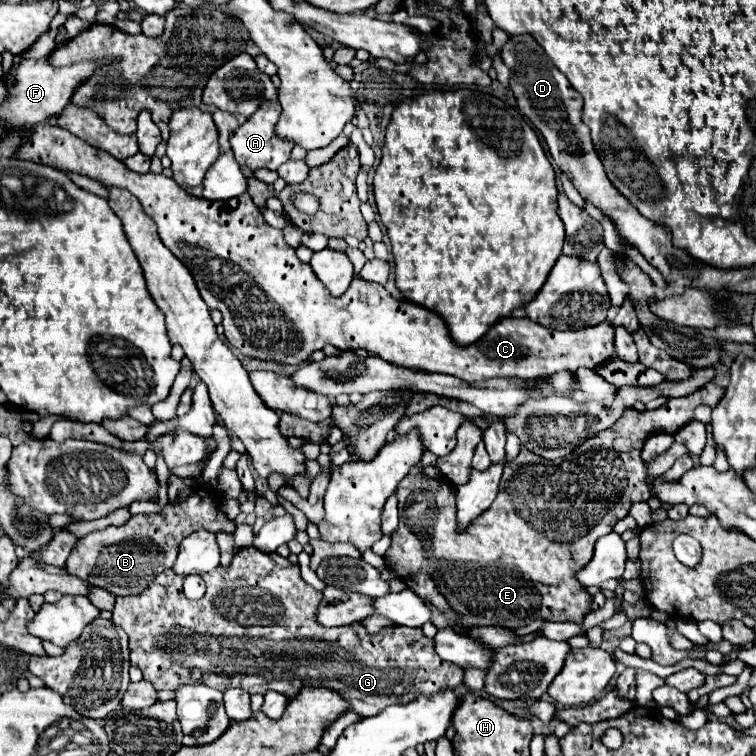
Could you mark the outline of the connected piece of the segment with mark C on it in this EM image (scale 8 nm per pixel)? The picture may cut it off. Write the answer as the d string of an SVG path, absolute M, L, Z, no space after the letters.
M40 123L34 127L34 135L16 151L18 159L28 159L34 163L44 163L56 167L60 171L74 171L86 175L102 185L124 187L132 195L136 195L144 207L144 211L156 221L158 235L162 243L190 269L198 291L204 303L210 309L218 309L222 313L224 335L230 345L234 345L242 355L258 357L264 361L276 361L286 365L306 363L308 357L324 349L326 345L334 345L342 351L350 349L366 349L370 355L380 355L388 363L396 363L402 367L446 373L464 381L482 381L492 377L518 377L518 379L546 379L548 375L568 371L576 375L578 367L596 369L608 363L614 357L614 327L604 321L596 327L586 327L580 331L552 331L540 327L540 323L532 323L530 319L500 319L480 341L468 347L458 347L452 343L446 323L432 311L414 305L410 301L396 301L382 285L368 283L364 279L354 279L348 291L340 297L330 295L330 291L320 283L314 275L312 267L302 263L296 257L296 251L284 241L282 231L270 227L262 213L252 203L250 195L238 195L236 199L212 203L204 197L194 197L186 193L174 179L154 173L134 173L122 161L114 159L106 151L100 151L70 131Z

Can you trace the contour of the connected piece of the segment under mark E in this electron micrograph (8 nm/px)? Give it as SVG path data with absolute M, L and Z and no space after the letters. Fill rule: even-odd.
M708 383L704 389L688 397L670 399L668 405L662 405L656 411L640 413L636 409L628 409L608 431L600 431L598 435L576 447L574 455L558 461L548 461L528 449L522 449L514 461L506 463L500 491L492 507L482 513L480 519L476 519L464 533L456 533L456 493L452 483L448 483L446 479L422 477L420 465L416 465L410 475L398 485L396 493L400 501L400 525L392 533L392 545L386 551L384 559L400 579L426 569L436 581L440 593L448 597L452 609L470 625L518 629L526 627L534 619L582 623L592 609L592 595L584 585L578 583L576 573L590 563L596 539L610 533L614 529L614 523L628 515L632 503L648 501L652 497L652 491L648 489L646 467L640 459L644 441L650 437L650 433L668 431L670 435L674 435L674 431L680 431L680 427L684 427L688 419L694 419L694 409L698 405L704 403L714 409L722 397L724 385Z

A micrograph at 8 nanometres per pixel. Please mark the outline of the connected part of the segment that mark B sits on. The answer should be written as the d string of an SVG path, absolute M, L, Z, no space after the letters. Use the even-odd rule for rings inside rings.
M190 495L182 503L168 503L160 513L146 513L130 517L120 527L106 527L92 531L78 541L74 551L68 557L68 573L80 579L88 579L92 585L110 591L112 595L138 595L144 591L144 583L160 575L164 569L170 569L176 561L180 541L194 533L196 529L206 529L214 533L234 533L236 523L226 517L224 511L218 511L216 495Z

